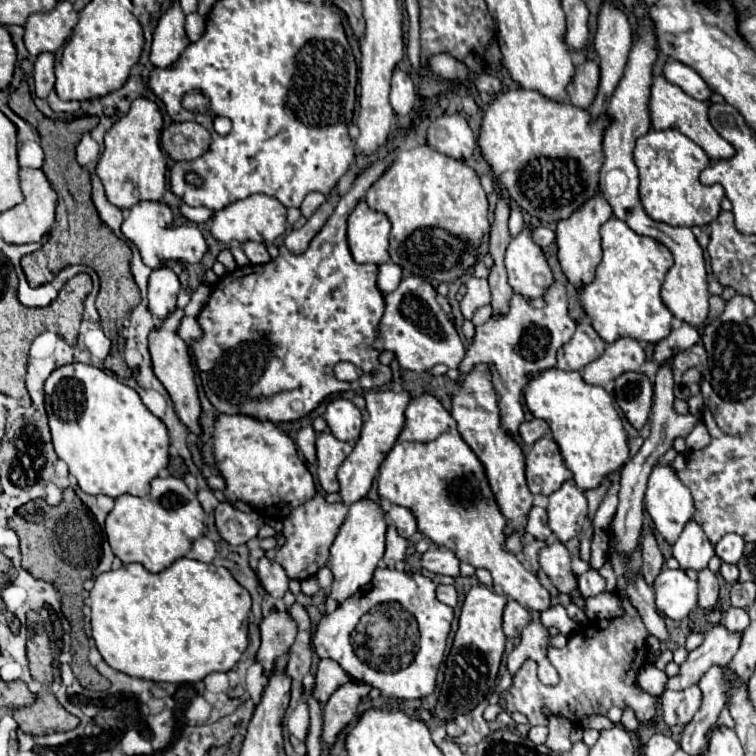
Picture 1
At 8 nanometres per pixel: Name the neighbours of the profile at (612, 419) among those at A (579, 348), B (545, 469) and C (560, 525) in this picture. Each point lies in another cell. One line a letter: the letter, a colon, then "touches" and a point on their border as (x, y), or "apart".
A: touches (566, 369)
B: touches (561, 456)
C: touches (577, 486)

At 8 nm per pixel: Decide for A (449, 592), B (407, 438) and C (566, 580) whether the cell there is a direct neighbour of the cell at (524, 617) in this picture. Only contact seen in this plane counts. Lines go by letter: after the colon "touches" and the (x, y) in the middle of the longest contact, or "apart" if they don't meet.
A: apart
B: touches (521, 605)
C: apart

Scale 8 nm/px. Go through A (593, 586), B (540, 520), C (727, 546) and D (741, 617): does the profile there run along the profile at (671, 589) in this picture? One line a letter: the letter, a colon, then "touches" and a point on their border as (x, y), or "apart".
A: apart
B: apart
C: apart
D: apart

